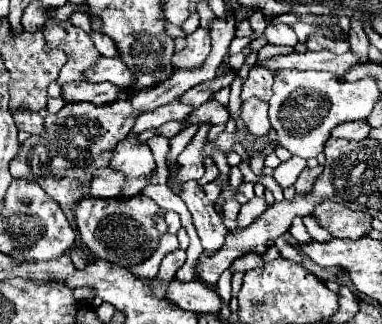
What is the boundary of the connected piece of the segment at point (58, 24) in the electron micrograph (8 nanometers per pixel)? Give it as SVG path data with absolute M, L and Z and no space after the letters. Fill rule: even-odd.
M50 18L44 24L44 34L50 48L60 48L68 56L68 62L58 74L58 86L68 82L84 82L84 72L100 58L90 34L86 34L82 28L76 28L70 20L56 18Z

